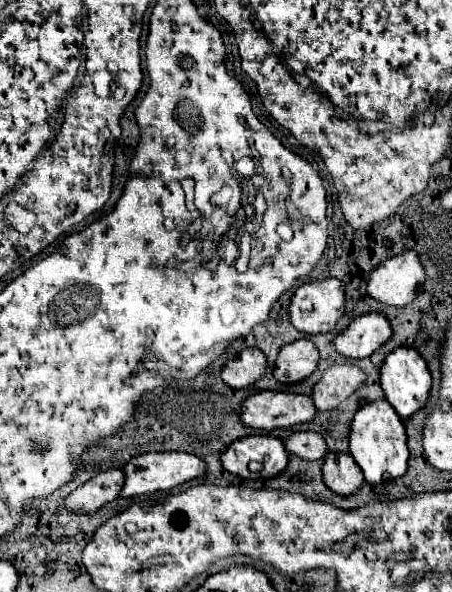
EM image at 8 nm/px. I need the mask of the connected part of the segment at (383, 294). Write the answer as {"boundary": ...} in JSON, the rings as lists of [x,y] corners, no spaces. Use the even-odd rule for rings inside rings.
{"boundary":[[[405,250],[393,258],[383,260],[369,272],[367,294],[387,306],[407,306],[419,284],[425,282],[425,270],[413,250]]]}

